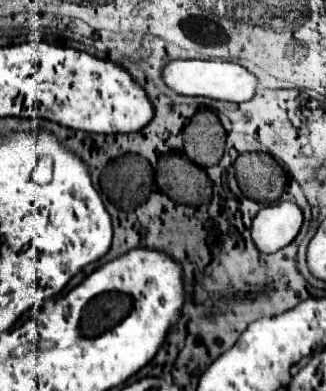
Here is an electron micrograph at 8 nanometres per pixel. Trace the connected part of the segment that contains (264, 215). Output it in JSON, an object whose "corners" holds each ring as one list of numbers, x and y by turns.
{"corners":[[275,202,261,208,251,224,251,238,259,252,273,254,295,240,303,212,293,202]]}

